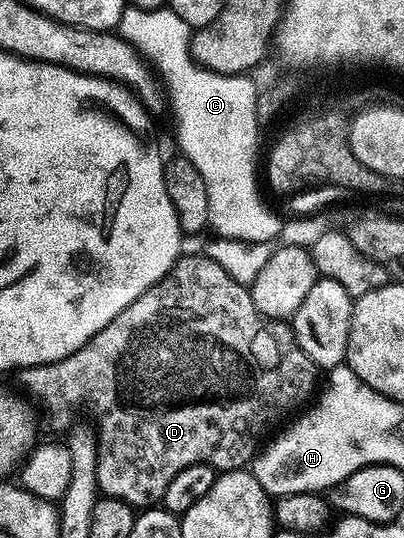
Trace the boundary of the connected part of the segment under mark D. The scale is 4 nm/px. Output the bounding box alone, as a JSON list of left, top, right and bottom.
[17,255,317,511]

